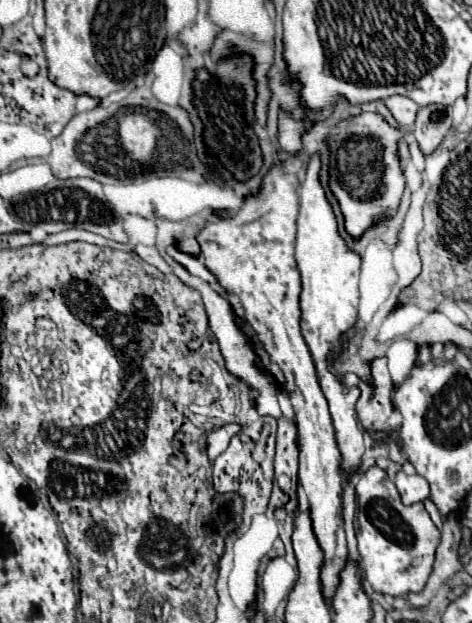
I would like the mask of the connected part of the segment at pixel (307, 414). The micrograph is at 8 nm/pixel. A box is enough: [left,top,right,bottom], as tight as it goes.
[198,113,348,601]

